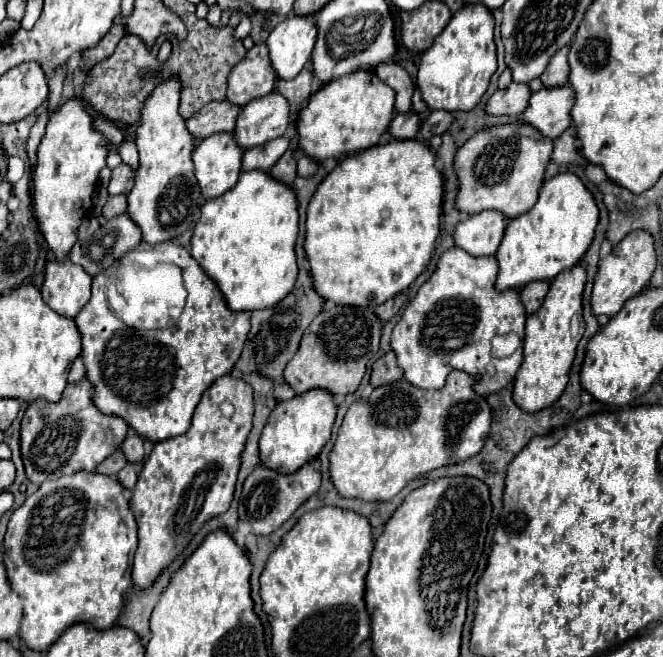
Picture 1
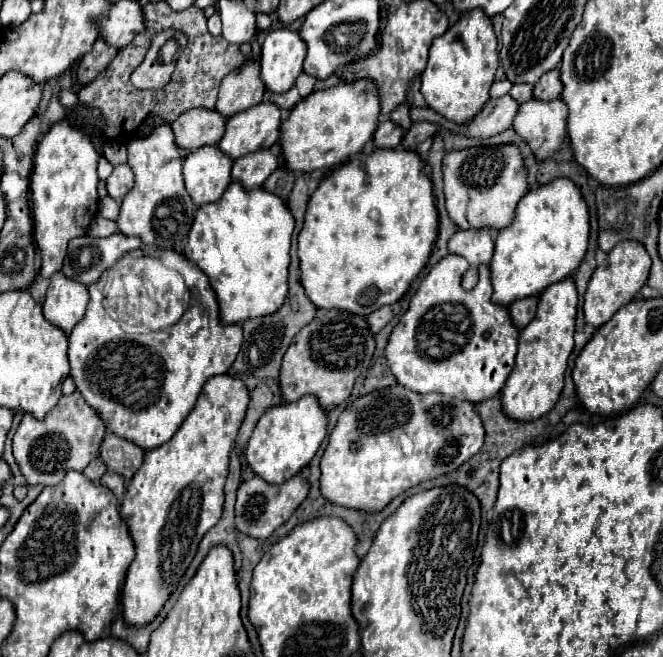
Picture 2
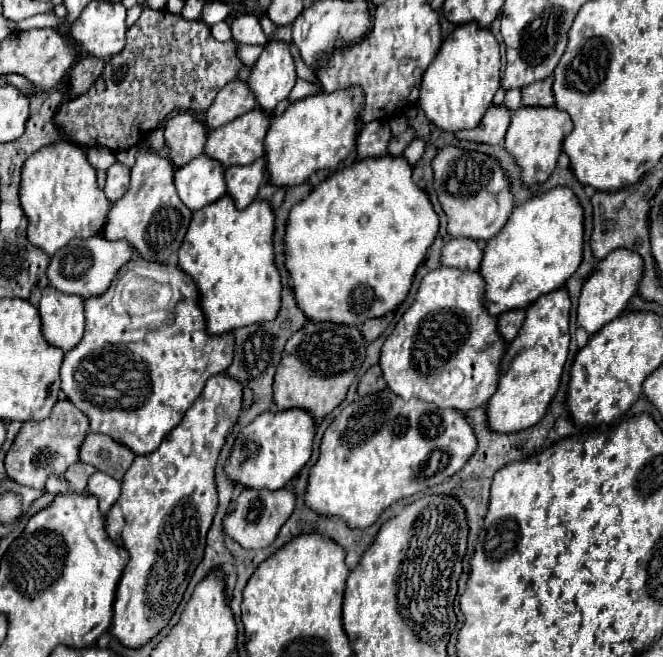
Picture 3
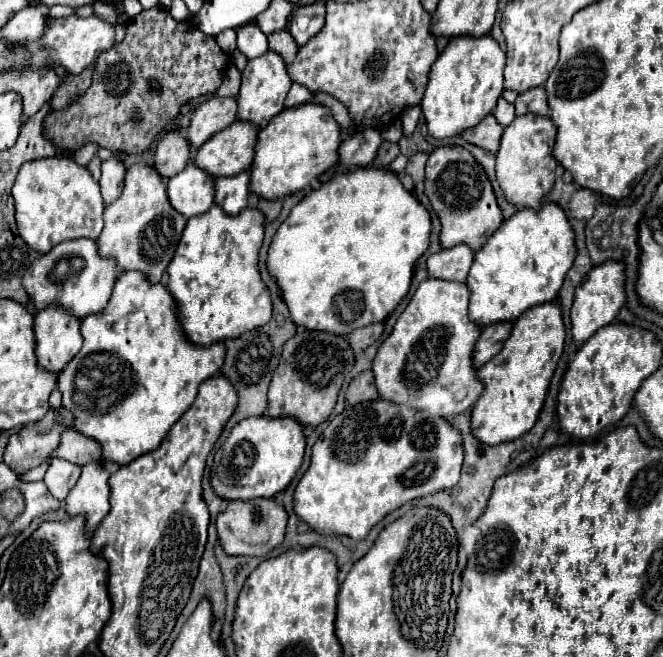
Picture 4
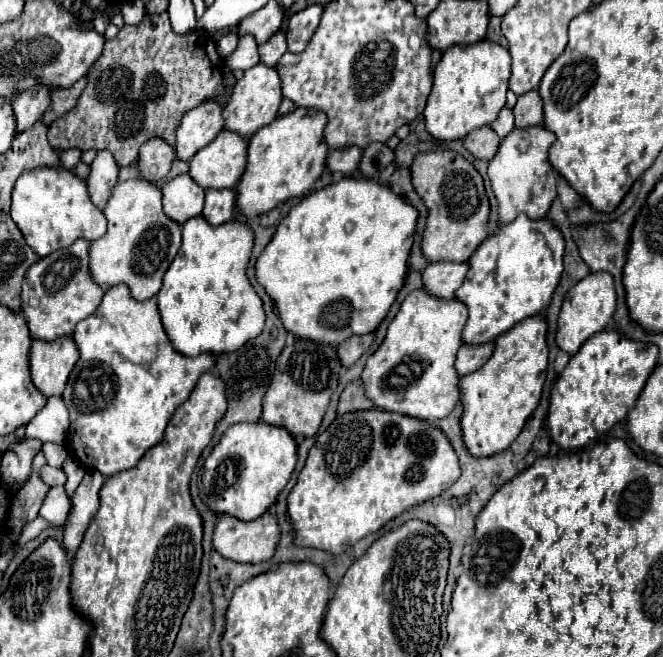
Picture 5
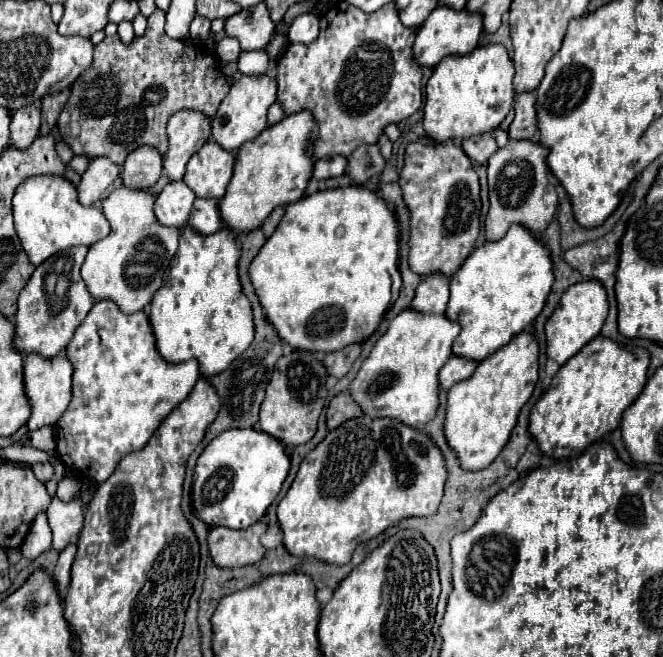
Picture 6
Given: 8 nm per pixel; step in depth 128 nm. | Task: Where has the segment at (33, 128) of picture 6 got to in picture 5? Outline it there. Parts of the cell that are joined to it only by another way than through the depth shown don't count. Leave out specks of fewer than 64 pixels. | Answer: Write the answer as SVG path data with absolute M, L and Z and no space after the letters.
M36 84L36 88L28 88L28 92L20 92L12 98L12 108L16 112L16 130L24 132L34 122L38 122L44 110L50 106L50 90L46 84Z

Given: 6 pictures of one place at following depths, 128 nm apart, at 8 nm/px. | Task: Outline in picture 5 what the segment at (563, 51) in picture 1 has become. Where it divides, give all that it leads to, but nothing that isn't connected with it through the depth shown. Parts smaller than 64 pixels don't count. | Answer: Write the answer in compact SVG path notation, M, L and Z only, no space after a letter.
M530 90L522 96L518 96L518 102L514 106L514 116L516 116L516 126L532 126L532 124L542 124L544 112L542 112L542 98L538 90Z

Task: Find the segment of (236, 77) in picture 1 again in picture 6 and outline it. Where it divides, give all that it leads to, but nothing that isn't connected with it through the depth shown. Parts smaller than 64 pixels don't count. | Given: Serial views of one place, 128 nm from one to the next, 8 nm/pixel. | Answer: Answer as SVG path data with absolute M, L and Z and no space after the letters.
M180 110L168 120L168 152L164 156L164 172L170 180L182 180L184 166L198 148L210 140L210 118L202 112Z

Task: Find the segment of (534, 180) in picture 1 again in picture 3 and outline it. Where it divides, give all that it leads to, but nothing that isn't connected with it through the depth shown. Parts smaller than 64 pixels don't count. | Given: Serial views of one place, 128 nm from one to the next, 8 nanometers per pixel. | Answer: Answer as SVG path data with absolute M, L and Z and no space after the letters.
M446 146L434 156L432 168L434 188L442 210L448 216L448 234L452 238L466 236L474 240L490 240L504 228L514 210L514 196L510 178L498 158Z

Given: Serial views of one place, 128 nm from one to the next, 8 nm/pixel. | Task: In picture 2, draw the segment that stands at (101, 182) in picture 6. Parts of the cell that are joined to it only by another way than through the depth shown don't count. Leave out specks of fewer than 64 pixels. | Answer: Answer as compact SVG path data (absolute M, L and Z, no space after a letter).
M120 164L120 166L114 166L110 178L106 180L106 188L108 188L108 194L114 198L114 200L122 200L130 188L134 184L134 174L130 170L128 164Z

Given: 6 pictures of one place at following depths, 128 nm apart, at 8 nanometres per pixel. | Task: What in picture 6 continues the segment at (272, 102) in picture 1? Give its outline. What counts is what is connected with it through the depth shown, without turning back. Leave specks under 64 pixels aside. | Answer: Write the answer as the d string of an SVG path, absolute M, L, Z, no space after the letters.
M208 140L186 164L184 182L198 198L222 198L234 172L236 152L224 152L214 140Z

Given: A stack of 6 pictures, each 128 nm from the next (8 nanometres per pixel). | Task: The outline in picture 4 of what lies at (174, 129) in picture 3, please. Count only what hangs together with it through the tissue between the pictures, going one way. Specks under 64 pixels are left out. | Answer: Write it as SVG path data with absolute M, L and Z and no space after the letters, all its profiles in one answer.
M172 130L166 132L158 142L154 166L164 178L172 178L184 166L190 164L190 156L192 156L192 146L188 144L186 134L180 130Z

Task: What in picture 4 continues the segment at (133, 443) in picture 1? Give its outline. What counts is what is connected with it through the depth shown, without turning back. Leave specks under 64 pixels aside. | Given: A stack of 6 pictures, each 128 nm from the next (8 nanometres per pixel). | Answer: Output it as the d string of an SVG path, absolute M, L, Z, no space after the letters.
M70 430L62 434L62 442L60 448L54 454L56 458L64 458L68 462L74 462L78 466L96 462L96 464L108 464L100 452L100 444L96 444L96 440L88 440L86 436L80 436L80 432Z

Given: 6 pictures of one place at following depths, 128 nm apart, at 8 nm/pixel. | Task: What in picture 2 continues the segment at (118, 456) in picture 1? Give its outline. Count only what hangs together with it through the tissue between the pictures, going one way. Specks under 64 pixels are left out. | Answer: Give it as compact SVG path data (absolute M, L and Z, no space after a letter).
M96 458L96 460L92 460L92 462L84 468L84 474L86 474L92 482L98 482L98 480L104 476L106 470L108 470L106 464L104 464L100 458Z

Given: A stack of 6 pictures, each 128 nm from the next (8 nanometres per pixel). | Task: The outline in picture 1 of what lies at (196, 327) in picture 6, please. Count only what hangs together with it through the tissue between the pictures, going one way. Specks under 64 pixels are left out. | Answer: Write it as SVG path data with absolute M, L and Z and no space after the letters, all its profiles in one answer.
M242 172L238 184L218 198L206 200L200 220L192 234L190 254L198 260L204 272L218 284L230 310L270 308L278 304L294 288L298 278L296 266L298 240L298 196L292 186L272 178L268 172Z

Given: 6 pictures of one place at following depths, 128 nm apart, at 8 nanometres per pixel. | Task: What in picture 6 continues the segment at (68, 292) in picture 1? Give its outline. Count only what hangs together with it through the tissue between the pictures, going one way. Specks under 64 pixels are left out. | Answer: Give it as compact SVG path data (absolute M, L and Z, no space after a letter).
M60 352L56 360L44 360L42 356L24 356L24 386L32 406L32 414L28 418L30 430L54 426L58 418L64 414L72 396L72 372L74 372L72 362L64 356L64 352Z

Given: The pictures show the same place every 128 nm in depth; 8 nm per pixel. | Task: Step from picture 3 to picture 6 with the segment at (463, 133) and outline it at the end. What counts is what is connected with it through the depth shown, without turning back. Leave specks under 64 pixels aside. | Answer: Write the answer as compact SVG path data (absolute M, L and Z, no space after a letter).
M480 134L480 136L470 136L464 140L464 152L466 156L470 156L470 160L478 162L478 164L486 164L488 158L498 150L494 136L488 134Z

